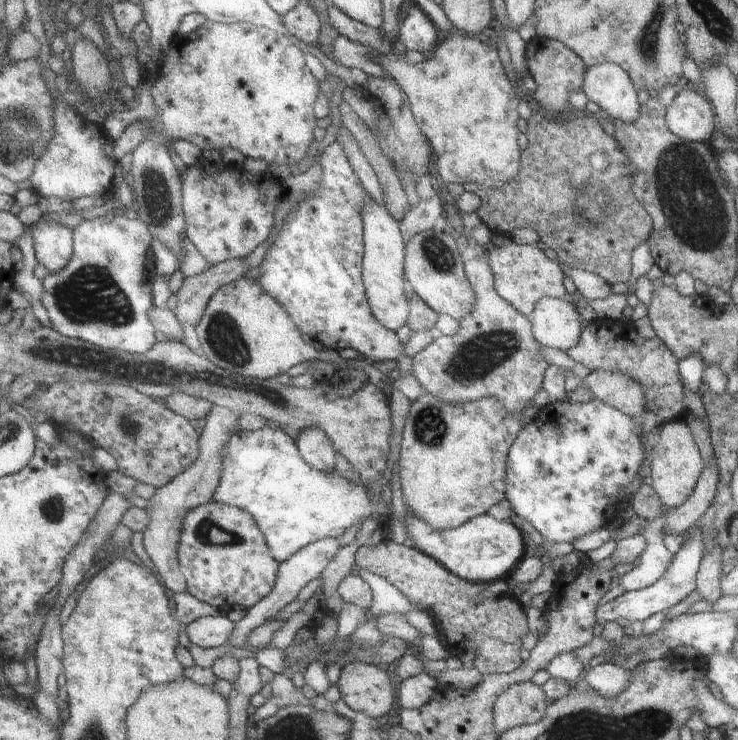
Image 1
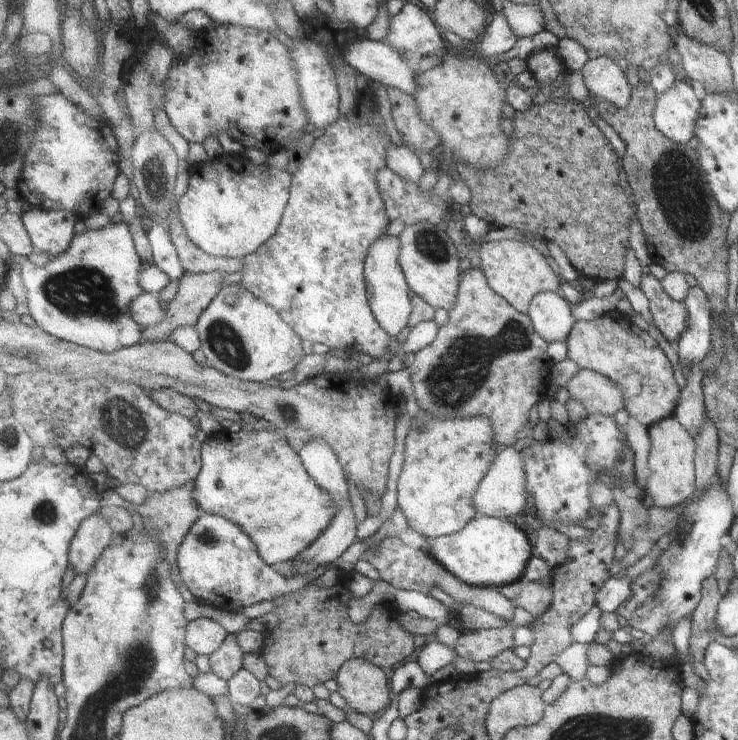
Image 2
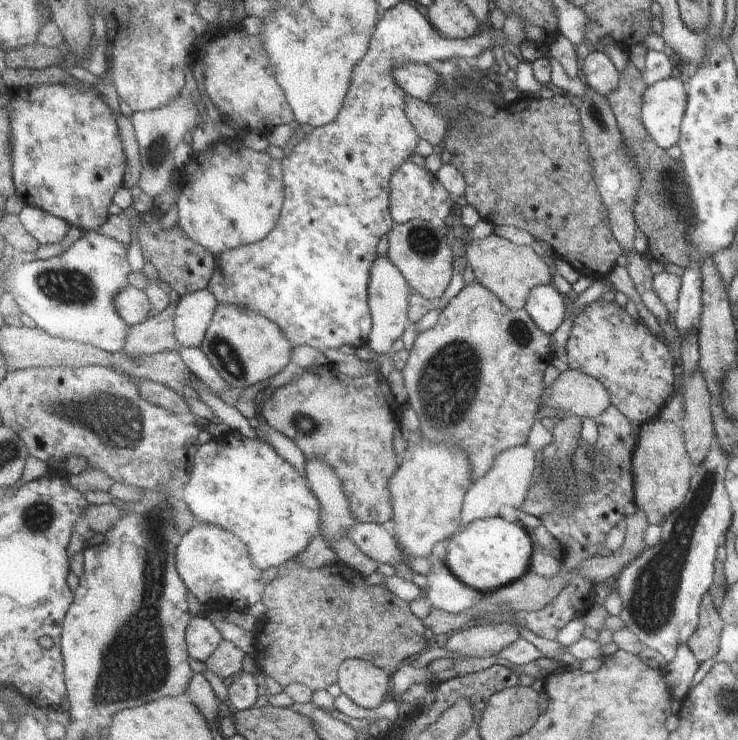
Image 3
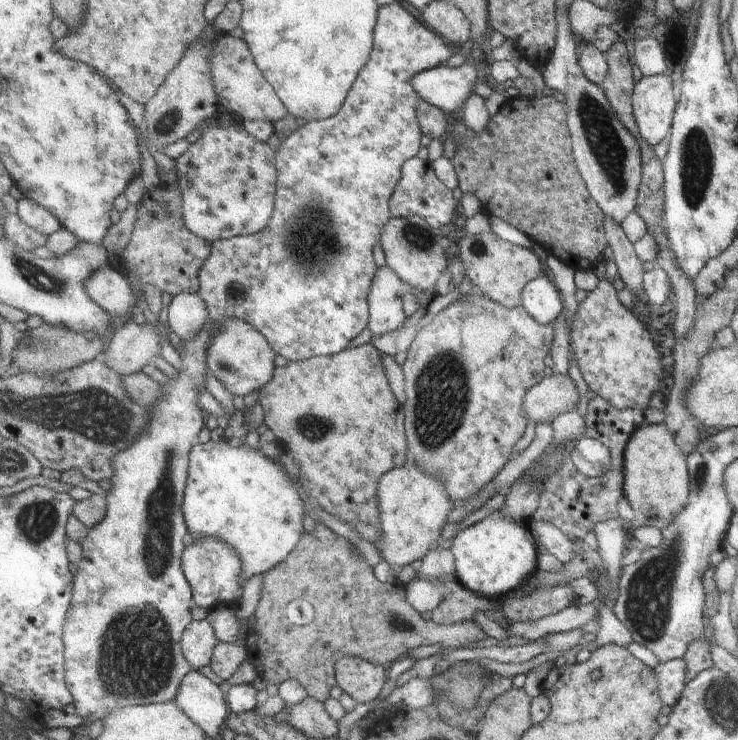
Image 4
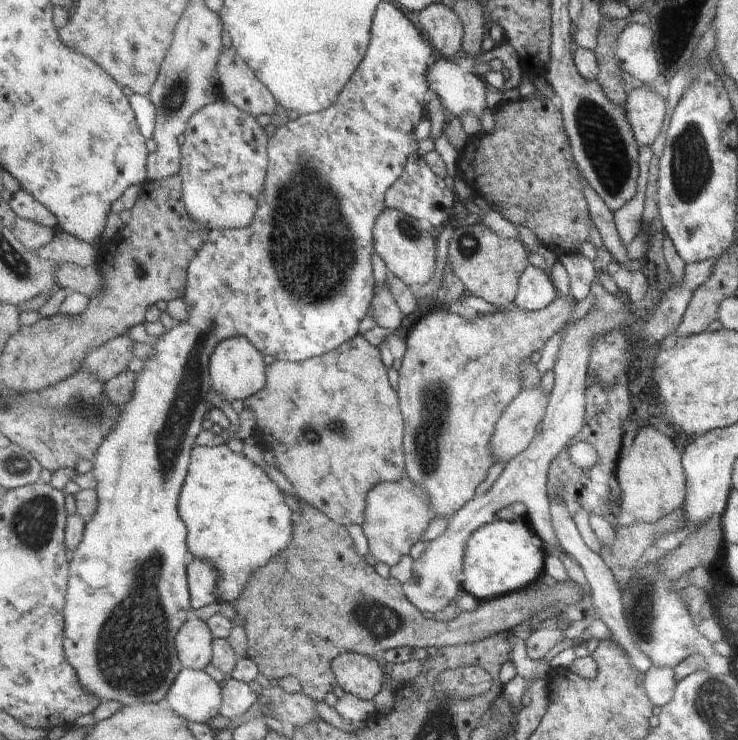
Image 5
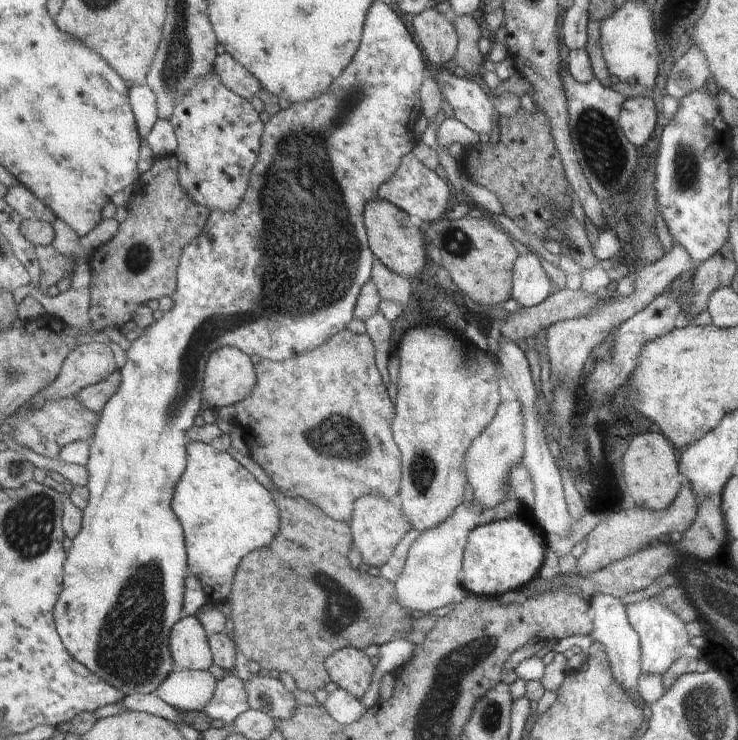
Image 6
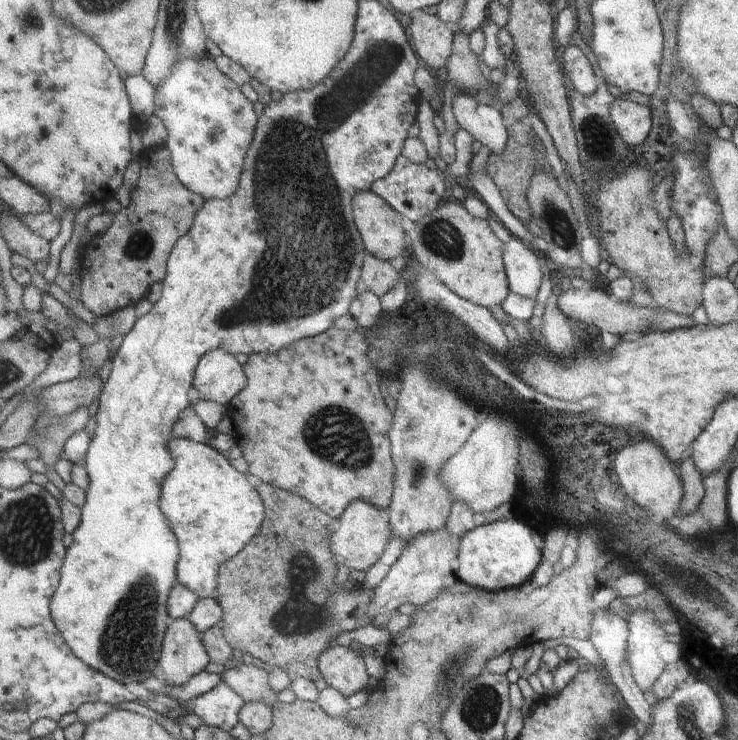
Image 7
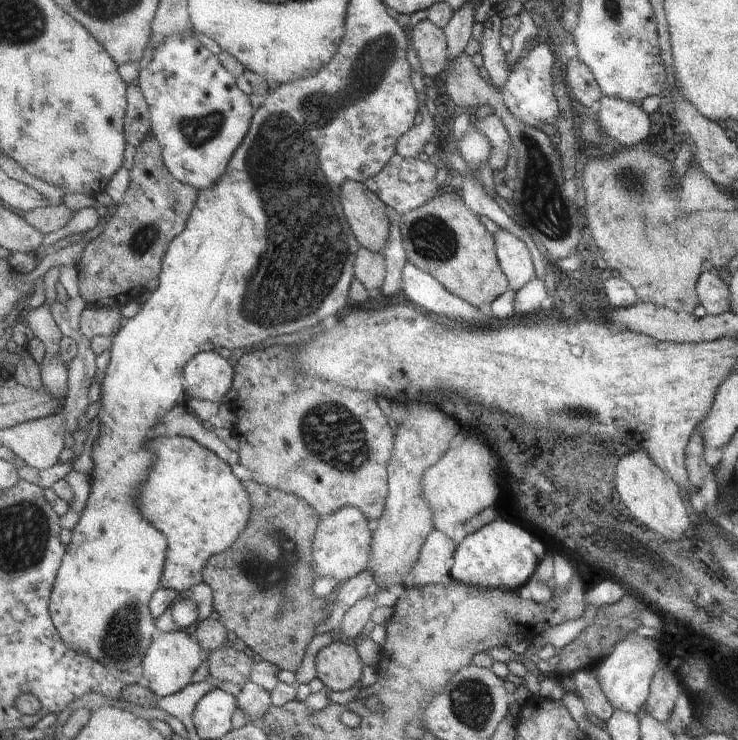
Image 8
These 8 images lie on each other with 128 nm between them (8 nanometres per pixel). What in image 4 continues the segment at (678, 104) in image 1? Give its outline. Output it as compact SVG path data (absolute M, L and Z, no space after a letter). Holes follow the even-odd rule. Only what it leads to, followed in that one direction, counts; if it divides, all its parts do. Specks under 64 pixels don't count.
M668 74L642 77L633 93L634 115L641 138L650 146L663 142L670 133L675 100Z

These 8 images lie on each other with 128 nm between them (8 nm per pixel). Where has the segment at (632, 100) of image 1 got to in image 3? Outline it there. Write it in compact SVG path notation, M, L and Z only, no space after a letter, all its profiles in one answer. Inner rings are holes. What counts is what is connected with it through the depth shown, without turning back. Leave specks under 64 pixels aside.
M593 51L584 59L582 79L585 84L593 87L608 97L620 87L621 72L615 68L613 60L607 53Z

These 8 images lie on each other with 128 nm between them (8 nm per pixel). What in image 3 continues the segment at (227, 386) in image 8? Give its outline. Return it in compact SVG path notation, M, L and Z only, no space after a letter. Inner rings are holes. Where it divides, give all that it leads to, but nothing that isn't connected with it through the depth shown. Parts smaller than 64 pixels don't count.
M218 303L201 346L210 364L229 384L233 393L269 380L287 369L294 346L285 333L266 316L247 307Z

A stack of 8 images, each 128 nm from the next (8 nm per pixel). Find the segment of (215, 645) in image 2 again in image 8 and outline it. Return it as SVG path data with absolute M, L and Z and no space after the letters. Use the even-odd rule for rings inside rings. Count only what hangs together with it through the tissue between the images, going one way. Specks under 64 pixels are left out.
M180 628L166 633L159 632L154 637L152 647L142 662L143 674L150 684L150 690L158 697L177 694L194 682L195 673L203 664L205 654L198 642L189 636L189 630Z

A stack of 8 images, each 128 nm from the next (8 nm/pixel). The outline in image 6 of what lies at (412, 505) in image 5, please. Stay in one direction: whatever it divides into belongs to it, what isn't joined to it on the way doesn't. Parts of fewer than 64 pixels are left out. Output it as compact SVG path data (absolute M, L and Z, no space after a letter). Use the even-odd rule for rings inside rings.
M363 496L354 503L349 528L352 532L353 549L359 552L361 561L379 569L389 563L389 558L397 551L401 540L412 530L412 524L398 501L391 502L385 496Z

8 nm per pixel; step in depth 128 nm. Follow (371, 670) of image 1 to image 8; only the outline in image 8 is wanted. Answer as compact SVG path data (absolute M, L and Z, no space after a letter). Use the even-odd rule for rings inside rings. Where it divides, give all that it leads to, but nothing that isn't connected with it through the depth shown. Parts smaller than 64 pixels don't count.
M335 641L333 644L319 650L315 657L317 677L324 683L327 690L335 692L345 692L359 685L359 680L363 676L364 663L359 659L359 654L355 646L345 644L345 642Z

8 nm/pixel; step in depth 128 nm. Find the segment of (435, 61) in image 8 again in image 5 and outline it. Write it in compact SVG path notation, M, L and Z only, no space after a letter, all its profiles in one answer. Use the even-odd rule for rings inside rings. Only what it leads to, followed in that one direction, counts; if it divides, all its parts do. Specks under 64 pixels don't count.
M431 4L418 14L423 31L437 50L438 56L456 59L464 52L464 21L446 4Z

